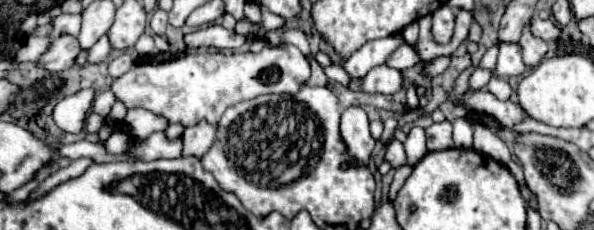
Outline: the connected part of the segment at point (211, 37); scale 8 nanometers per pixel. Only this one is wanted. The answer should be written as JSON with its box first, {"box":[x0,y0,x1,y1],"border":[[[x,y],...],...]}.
{"box":[184,24,246,50],"border":[[[218,24],[194,30],[194,32],[184,36],[184,44],[188,48],[218,48],[218,50],[226,50],[226,48],[240,48],[244,42],[246,42],[244,36],[238,36],[234,30],[226,30],[226,28],[218,26]]]}

